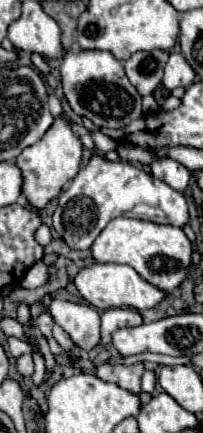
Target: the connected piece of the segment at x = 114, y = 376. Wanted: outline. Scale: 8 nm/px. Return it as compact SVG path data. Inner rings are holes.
M103 362L97 366L97 376L105 382L119 384L129 392L141 392L141 376L143 376L143 362L139 364L109 364Z

